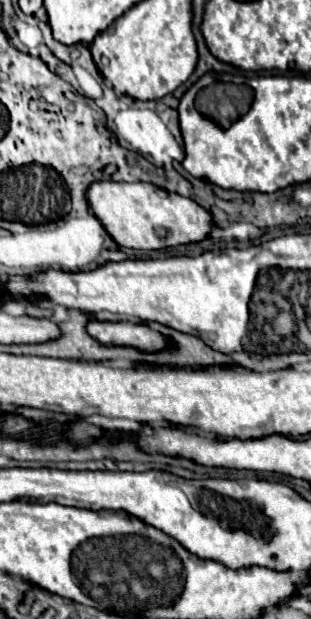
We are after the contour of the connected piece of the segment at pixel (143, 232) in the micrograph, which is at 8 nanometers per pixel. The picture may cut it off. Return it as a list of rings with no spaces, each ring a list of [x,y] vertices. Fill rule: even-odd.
[[[94,182],[88,188],[88,202],[114,242],[124,248],[160,250],[192,244],[208,238],[214,228],[210,212],[198,202],[146,182]]]

